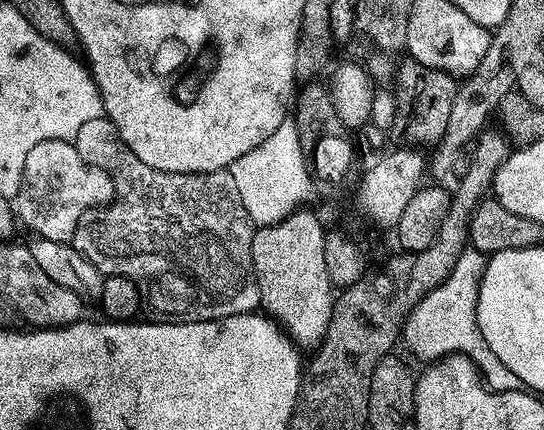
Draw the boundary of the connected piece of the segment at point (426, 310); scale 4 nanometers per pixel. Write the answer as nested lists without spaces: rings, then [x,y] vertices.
[[[474,249],[463,251],[455,266],[450,268],[445,281],[412,309],[402,326],[401,335],[403,339],[407,338],[417,358],[427,359],[423,361],[440,361],[451,355],[461,355],[475,363],[490,391],[517,391],[521,387],[519,379],[512,371],[505,369],[497,353],[485,345],[477,325],[475,306],[479,296],[479,281],[486,267],[487,259],[483,253]]]

